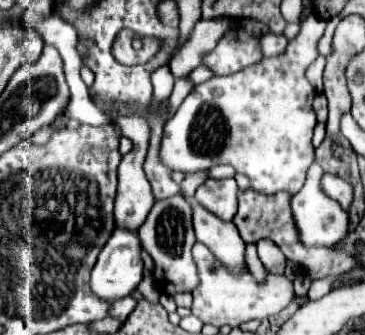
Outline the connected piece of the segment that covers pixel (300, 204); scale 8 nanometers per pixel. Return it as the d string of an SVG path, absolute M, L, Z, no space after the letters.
M312 164L304 188L298 194L294 194L292 200L290 200L292 218L294 218L294 224L296 224L296 230L298 230L298 238L308 248L312 248L312 246L330 248L336 242L344 240L344 236L348 232L348 214L330 196L324 194L322 184L320 184L322 174L324 174L322 168L318 164Z

